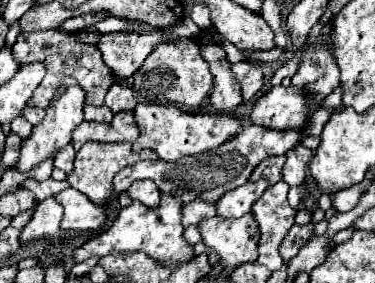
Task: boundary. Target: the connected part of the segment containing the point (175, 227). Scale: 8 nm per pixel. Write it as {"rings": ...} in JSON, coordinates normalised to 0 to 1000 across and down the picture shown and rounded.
{"rings":[[[440,693],[429,707],[429,728],[392,735],[376,714],[349,714],[344,728],[323,735],[307,784],[259,841],[227,855],[227,869],[205,876],[195,890],[200,926],[221,926],[243,905],[285,905],[301,890],[387,890],[413,926],[429,926],[440,940],[477,940],[515,912],[515,876],[488,841],[488,799],[483,799],[483,714],[461,693]]]}

